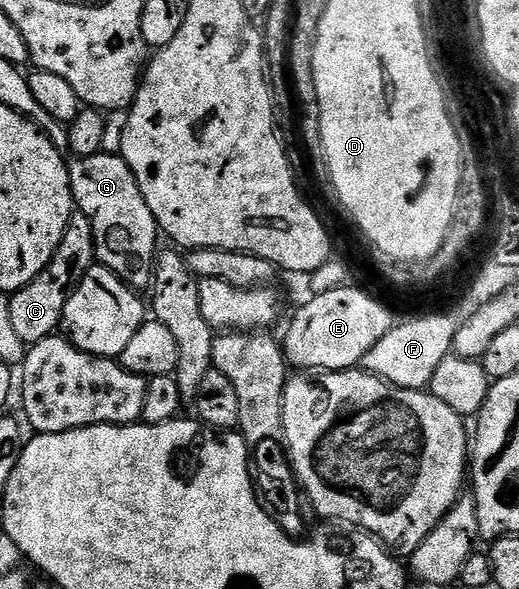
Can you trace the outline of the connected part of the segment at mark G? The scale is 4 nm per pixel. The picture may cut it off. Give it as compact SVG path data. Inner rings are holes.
M100 151L93 156L74 159L69 164L69 181L76 211L82 212L93 227L97 260L110 268L130 288L148 289L153 282L153 263L156 262L159 251L157 245L159 229L157 219L151 214L151 206L147 206L147 198L143 198L143 190L139 190L139 182L135 182L135 174L131 166L127 166L127 162L119 154Z

